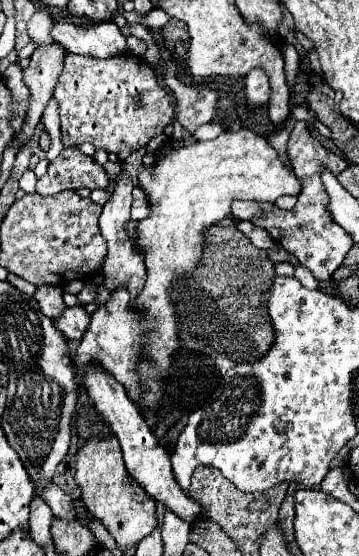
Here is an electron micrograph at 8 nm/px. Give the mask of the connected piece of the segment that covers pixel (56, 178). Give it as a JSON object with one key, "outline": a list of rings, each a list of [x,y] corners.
{"outline":[[[76,146],[64,148],[60,156],[48,166],[44,178],[38,180],[36,192],[42,196],[52,196],[62,190],[76,188],[108,188],[110,178],[90,156],[84,156]]]}

